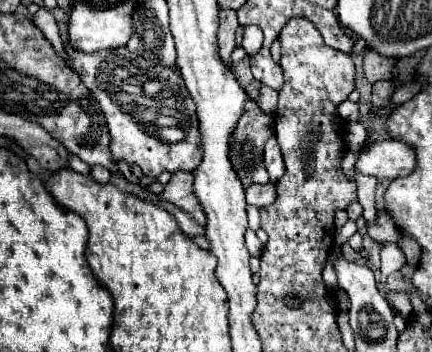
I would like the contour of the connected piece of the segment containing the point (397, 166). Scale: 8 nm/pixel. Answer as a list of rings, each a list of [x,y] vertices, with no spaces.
[[[382,141],[370,143],[362,149],[356,159],[356,173],[374,175],[380,179],[396,179],[412,173],[416,165],[416,153],[410,145],[402,141]]]

